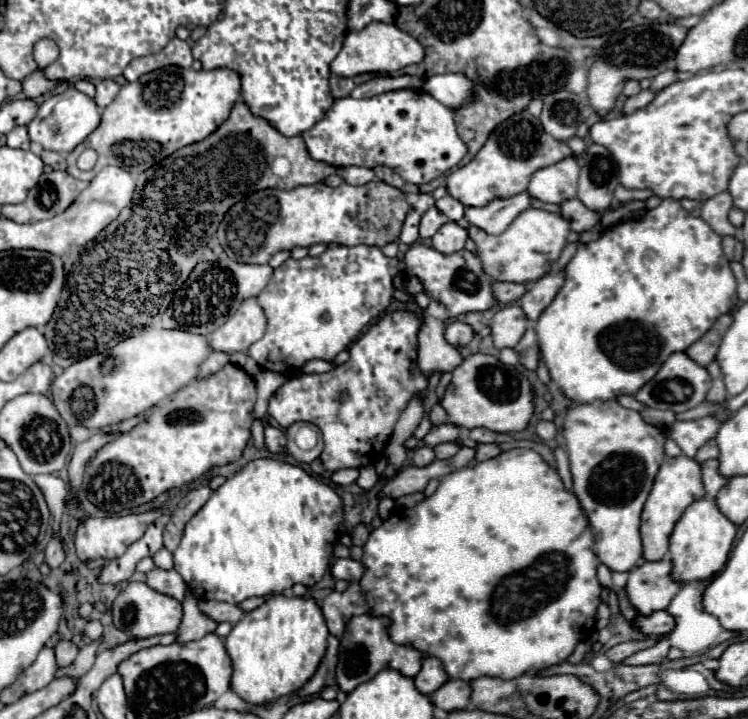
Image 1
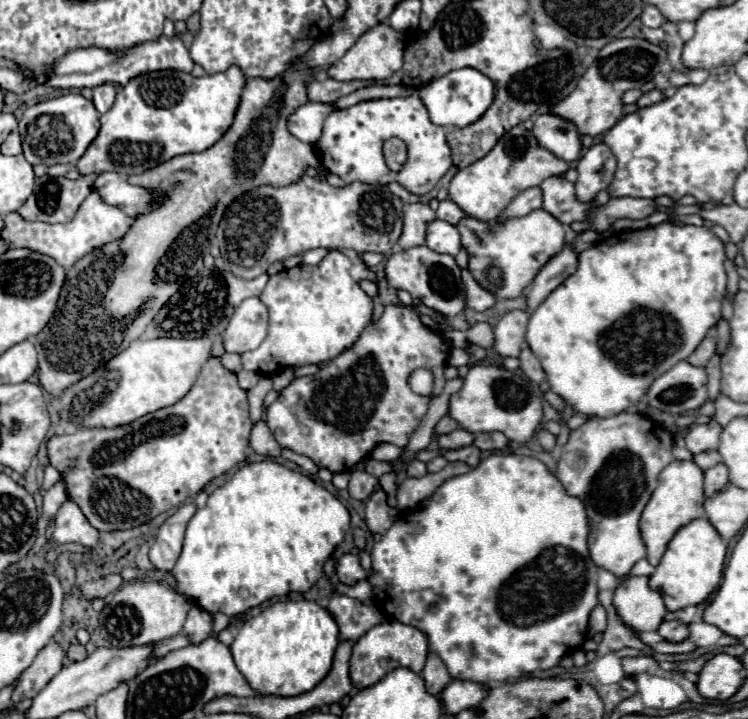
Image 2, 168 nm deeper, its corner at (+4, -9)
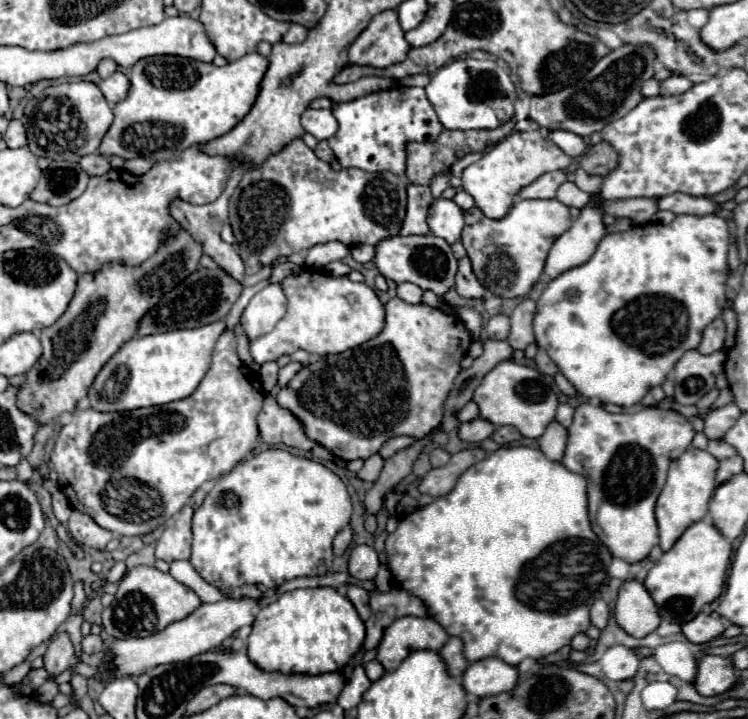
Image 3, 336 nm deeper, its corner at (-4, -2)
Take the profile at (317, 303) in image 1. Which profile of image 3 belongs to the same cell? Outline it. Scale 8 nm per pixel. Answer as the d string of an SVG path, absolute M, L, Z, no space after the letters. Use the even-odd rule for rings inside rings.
M300 269L284 277L280 285L288 299L288 311L270 333L250 343L250 355L258 365L292 355L298 349L316 355L344 353L370 341L384 327L384 305L366 283L354 283L346 275L336 277L316 269Z

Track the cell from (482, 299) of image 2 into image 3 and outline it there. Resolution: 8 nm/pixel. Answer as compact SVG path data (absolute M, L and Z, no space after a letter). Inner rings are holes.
M468 257L460 259L460 269L456 275L456 291L466 299L482 299L486 295L484 285L472 273L472 263Z

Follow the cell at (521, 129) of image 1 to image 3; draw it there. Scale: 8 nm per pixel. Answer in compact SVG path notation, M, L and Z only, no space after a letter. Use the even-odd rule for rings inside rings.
M538 129L536 131L514 131L484 157L462 171L462 189L470 193L476 201L476 207L490 219L500 219L508 213L516 195L522 187L536 181L540 175L548 171L558 171L570 167L572 157L568 157L560 147L556 147L550 139L546 139Z

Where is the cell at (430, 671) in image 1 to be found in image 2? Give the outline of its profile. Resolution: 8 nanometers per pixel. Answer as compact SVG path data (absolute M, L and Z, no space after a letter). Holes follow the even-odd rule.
M434 652L428 654L426 666L422 670L422 678L426 682L428 692L434 696L438 696L446 688L446 684L452 680L452 676L448 676L448 668L444 668L444 662Z

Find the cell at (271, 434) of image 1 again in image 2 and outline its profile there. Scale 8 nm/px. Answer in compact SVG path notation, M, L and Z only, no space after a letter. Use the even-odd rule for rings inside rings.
M258 420L252 426L252 434L250 434L250 446L254 452L262 454L262 456L280 456L282 454L282 446L276 442L276 438L272 436L268 424L264 420Z

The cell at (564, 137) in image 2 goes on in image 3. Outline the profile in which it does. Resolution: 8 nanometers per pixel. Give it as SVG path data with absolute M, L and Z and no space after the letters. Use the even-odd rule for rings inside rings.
M554 129L548 133L548 137L570 157L580 157L586 151L586 143L580 135L564 129Z

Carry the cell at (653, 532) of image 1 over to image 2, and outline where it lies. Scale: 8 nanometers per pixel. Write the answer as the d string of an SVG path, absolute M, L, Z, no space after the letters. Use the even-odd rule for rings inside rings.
M674 460L670 462L660 478L658 478L658 488L654 490L650 502L646 504L644 512L642 512L642 520L640 520L640 532L644 538L644 544L648 548L648 562L652 566L656 566L662 558L662 554L666 552L668 542L672 540L672 536L676 534L678 528L686 526L688 522L696 520L696 518L704 518L704 472L702 468L698 468L692 460Z

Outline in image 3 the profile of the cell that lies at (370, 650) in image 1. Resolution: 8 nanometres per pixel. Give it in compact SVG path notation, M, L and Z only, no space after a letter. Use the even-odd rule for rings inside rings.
M400 617L392 625L384 629L384 637L380 645L376 647L376 661L386 669L386 671L396 671L398 665L414 651L428 649L428 651L438 651L444 641L448 641L446 631L432 619L432 617Z

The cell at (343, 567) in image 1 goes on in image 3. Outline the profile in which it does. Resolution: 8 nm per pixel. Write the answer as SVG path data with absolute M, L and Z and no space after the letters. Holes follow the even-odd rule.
M356 545L348 559L348 573L358 581L372 581L378 573L378 555L370 545Z

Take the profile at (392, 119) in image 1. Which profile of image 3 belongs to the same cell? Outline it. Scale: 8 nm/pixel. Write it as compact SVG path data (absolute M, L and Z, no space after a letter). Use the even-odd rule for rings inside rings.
M392 87L364 95L356 101L338 103L332 109L338 131L328 139L342 167L358 167L364 171L390 171L398 177L406 169L406 143L432 141L444 131L424 87Z

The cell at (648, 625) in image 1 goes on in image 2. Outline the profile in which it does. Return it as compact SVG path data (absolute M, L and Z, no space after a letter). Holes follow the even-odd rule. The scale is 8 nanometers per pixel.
M670 620L662 622L658 628L658 634L666 638L668 642L682 642L688 638L688 626L682 620Z

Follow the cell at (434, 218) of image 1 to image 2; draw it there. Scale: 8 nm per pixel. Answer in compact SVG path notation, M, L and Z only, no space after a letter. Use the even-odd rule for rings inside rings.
M408 204L404 210L404 228L402 236L398 240L398 246L402 250L422 246L426 236L426 226L436 218L436 212L428 204Z

